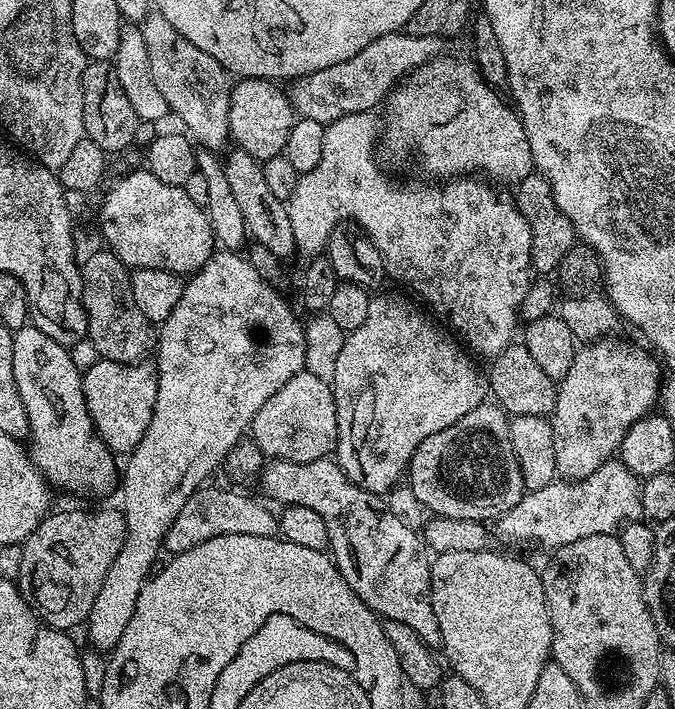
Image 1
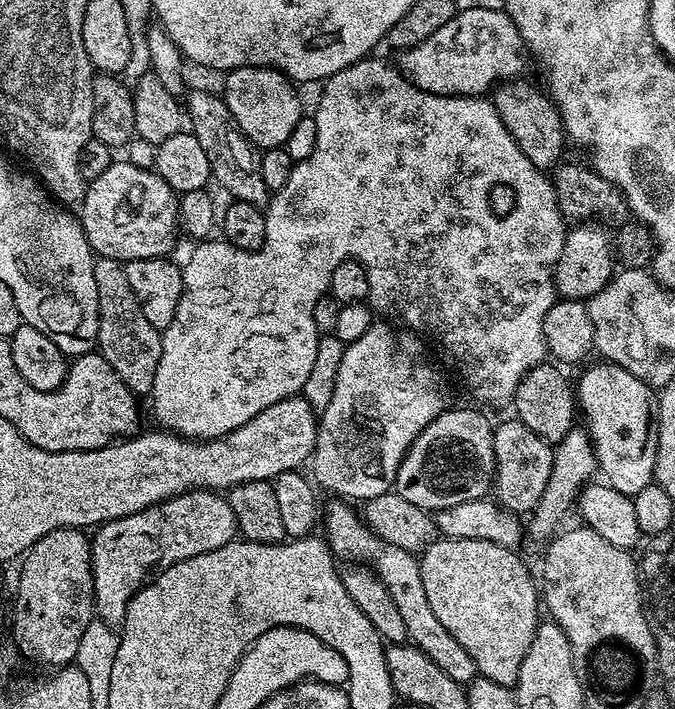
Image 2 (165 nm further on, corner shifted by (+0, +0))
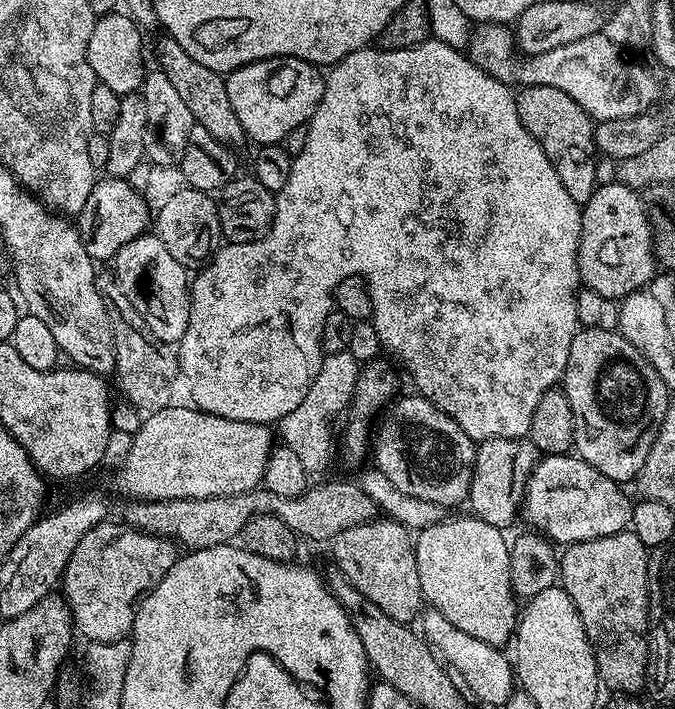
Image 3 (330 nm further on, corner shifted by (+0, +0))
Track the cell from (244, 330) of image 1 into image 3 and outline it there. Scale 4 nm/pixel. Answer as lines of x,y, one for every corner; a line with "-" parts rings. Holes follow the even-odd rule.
433,38
423,40
418,46
410,46
402,50
386,50
379,46
369,46
359,48
354,54
342,58
336,64
327,69
324,76
324,93
322,102
318,110
314,110
311,120
307,123
308,137
306,146
299,154
292,158
290,166
290,179
287,180
286,186
275,193
276,213
273,214
272,228
262,239
254,242
246,242
245,245
236,245
225,243
216,249
211,260
207,261
199,269
200,272
191,277
190,280
190,322
186,326
186,334
178,341
178,359
180,362
180,376
188,383
188,392
192,395
191,403
199,408
201,412
209,412
222,418
230,418
238,422
254,422
255,424
275,425
286,414
290,414
296,409
302,398
306,398
306,390
310,390
310,382
314,382
316,365
318,363
318,322
326,318
334,310
334,293
338,282
347,276
363,277
370,290
372,306
372,323
378,332
381,347
386,351
392,352
398,356
405,364
417,390
417,393
426,397
437,408
447,412
466,430
466,434
474,441
489,440
490,438
518,438
519,436
527,437
530,430
530,422
534,418
534,409
538,406
538,398
546,394
551,388
557,387
563,381
564,371
566,370
566,358
570,354
570,342
576,337
578,331
578,321
576,319
576,294
581,291
580,271
578,270
578,242
580,241
580,210
581,205
570,198
566,186
562,186
562,178
554,170
550,158
546,158
546,150
538,146
538,142
522,126
522,118
518,118
518,106
513,89
501,80
495,80
489,72
483,72
481,68
473,61
468,59
467,55
461,49
455,48

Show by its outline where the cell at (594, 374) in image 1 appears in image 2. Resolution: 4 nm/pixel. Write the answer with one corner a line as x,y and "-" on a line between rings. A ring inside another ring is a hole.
573,426
570,434
562,438
560,444
555,445
552,454
552,469
550,470
550,482
546,482
546,490
542,490
542,498
536,503
532,521
527,521
526,532
536,540
547,542
561,531
560,519
568,510
577,503
580,491
597,475
596,448
592,445
592,437
589,436
587,427

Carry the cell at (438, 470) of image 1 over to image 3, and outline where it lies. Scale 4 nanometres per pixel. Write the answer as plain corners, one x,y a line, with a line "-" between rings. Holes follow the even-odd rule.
419,394
393,399
387,405
386,411
379,417
374,428
374,454
376,450
375,467
380,469
402,494
414,494
414,498
426,498
426,502
434,502
451,506
451,504
464,504
468,498
470,482
474,474
474,462
476,461
477,441
472,440
454,422
454,418
437,408
426,397

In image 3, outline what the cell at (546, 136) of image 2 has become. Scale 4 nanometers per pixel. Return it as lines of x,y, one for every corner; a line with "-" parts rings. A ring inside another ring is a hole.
524,86
515,93
515,97
522,126
526,126
538,146
546,150
546,158
550,158
558,178
562,178
562,186
566,186
570,198
574,198
574,202
582,206
598,187
596,124
592,117
586,114
586,110
582,110
582,106
578,106
578,102
574,102
574,98
570,98
570,94
554,90
554,86

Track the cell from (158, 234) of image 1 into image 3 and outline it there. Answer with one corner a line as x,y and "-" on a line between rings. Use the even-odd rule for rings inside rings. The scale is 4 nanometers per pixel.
100,178
97,179
96,185
90,190
90,198
86,198
86,206
82,206
78,217
78,227
80,237
86,246
86,254
90,254
93,261
100,260
111,261
118,254
118,250
122,250
122,246
126,246
126,242
130,242
134,238
145,235
150,228
150,208
148,212
148,204
143,200
144,196
139,191
131,188
127,179
124,178

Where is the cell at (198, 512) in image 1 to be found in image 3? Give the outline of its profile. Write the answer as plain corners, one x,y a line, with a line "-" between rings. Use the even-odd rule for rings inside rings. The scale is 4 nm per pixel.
123,522
110,523
100,523
83,535
62,577
62,595
72,612
75,631
81,632
85,641
97,644
131,637
138,601
166,578
166,570
178,559
177,545
164,536
138,532

